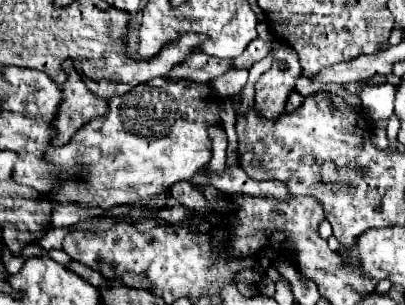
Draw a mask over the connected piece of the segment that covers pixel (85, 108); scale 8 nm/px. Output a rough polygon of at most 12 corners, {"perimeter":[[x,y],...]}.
{"perimeter":[[72,61],[52,145],[64,145],[92,117],[108,111]]}

